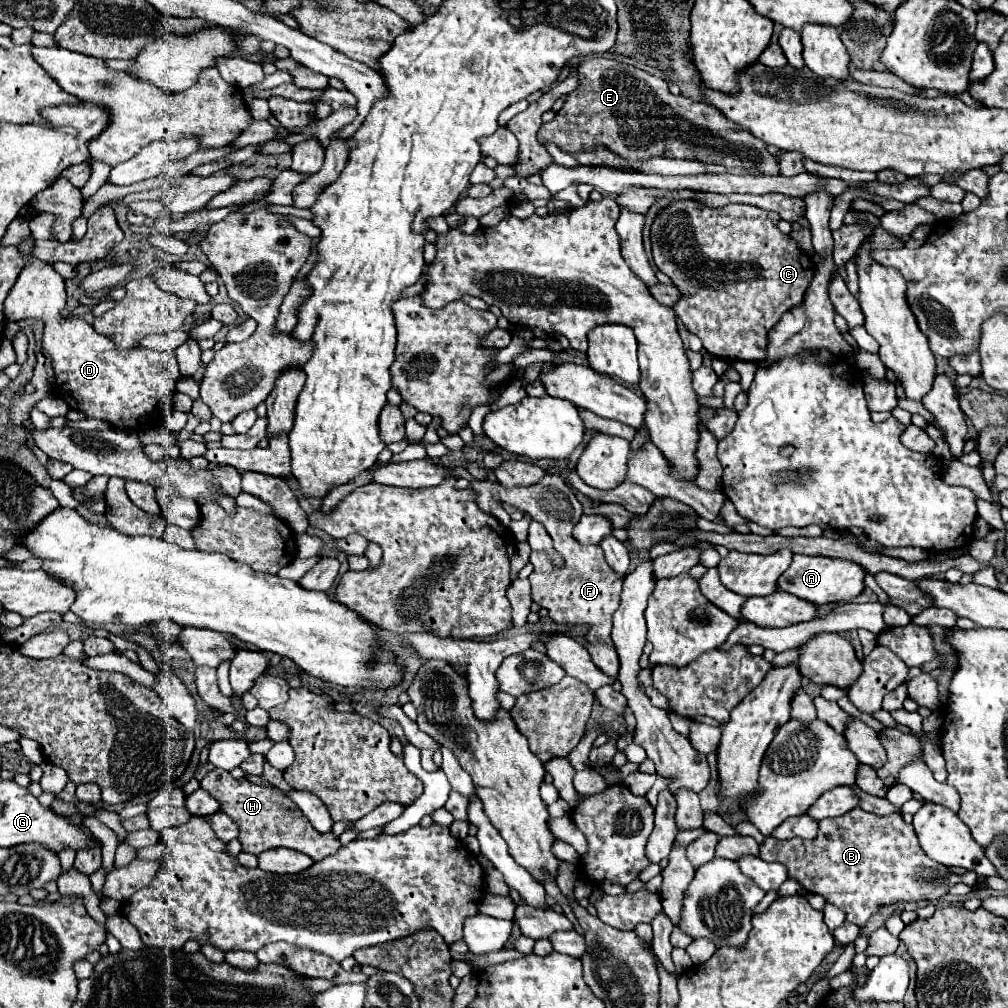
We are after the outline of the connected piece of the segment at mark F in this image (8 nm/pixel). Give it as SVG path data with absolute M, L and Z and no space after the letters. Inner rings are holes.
M546 471L546 475L530 487L514 487L508 489L500 483L492 483L488 479L484 481L472 481L468 485L476 493L476 503L484 513L496 515L496 518L505 526L511 521L509 514L503 509L502 503L508 503L522 513L528 513L532 519L544 525L548 535L552 537L554 549L562 555L564 567L554 569L550 563L550 557L546 553L532 551L530 563L534 565L532 575L528 577L532 587L532 601L540 607L548 609L548 617L562 625L580 625L590 623L588 637L582 637L580 641L590 643L612 643L610 631L612 631L612 615L620 605L620 593L622 593L622 579L616 575L616 571L604 561L604 553L598 545L580 545L572 537L572 527L582 517L582 503L576 499L576 491L556 473Z

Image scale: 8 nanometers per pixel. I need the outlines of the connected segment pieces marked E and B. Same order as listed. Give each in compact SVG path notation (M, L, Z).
M602 55L584 57L578 87L568 93L564 107L538 131L538 141L552 141L562 151L592 149L600 143L628 161L674 157L718 163L728 169L758 169L762 175L780 175L778 157L768 153L764 141L732 123L714 105L672 95L668 83L632 65Z
M854 809L852 813L834 819L822 819L818 835L812 841L778 841L766 837L760 845L760 857L786 865L790 879L796 877L806 891L818 893L828 903L840 907L846 913L846 921L856 923L858 927L864 927L882 905L900 901L934 901L940 899L948 887L960 881L976 887L978 879L972 871L960 877L926 857L918 845L914 827L904 823L902 815L876 817L864 809Z

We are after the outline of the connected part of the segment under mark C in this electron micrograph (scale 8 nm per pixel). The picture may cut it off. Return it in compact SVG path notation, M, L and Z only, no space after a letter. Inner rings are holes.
M686 199L662 209L652 225L654 263L680 291L680 303L672 309L686 329L700 337L704 349L714 357L726 361L762 361L766 357L768 331L786 311L802 305L804 301L804 293L814 277L814 263L790 235L778 229L778 221L778 213L750 205L708 209L692 199Z

